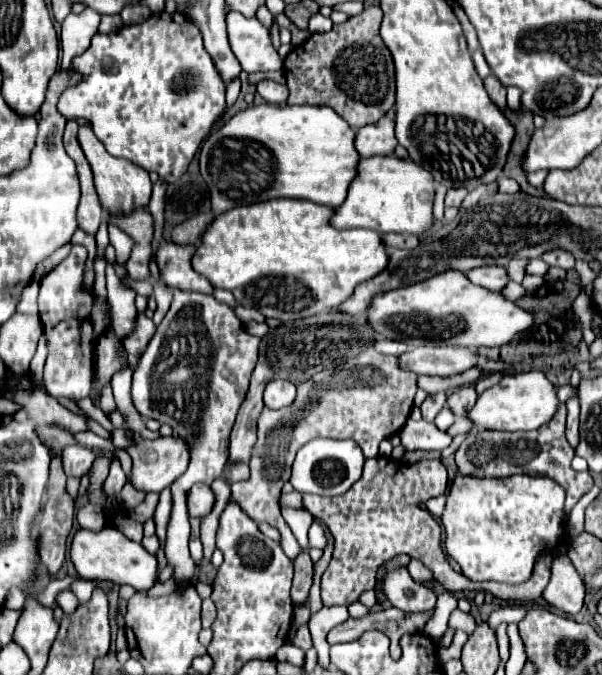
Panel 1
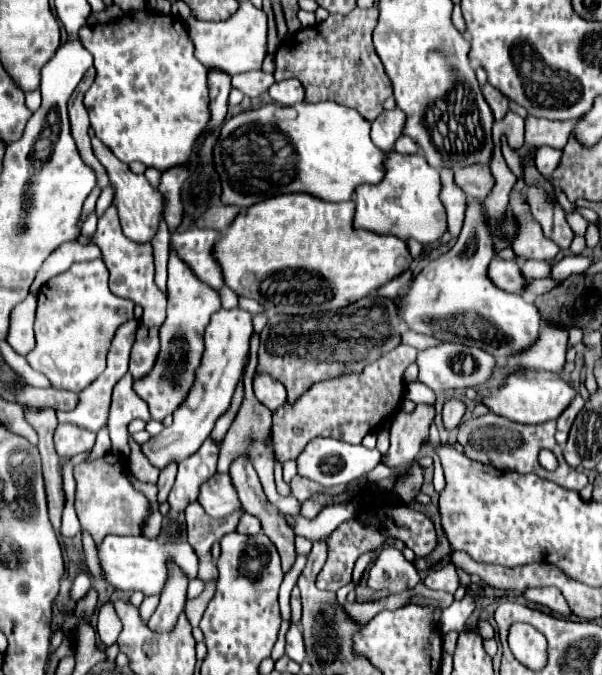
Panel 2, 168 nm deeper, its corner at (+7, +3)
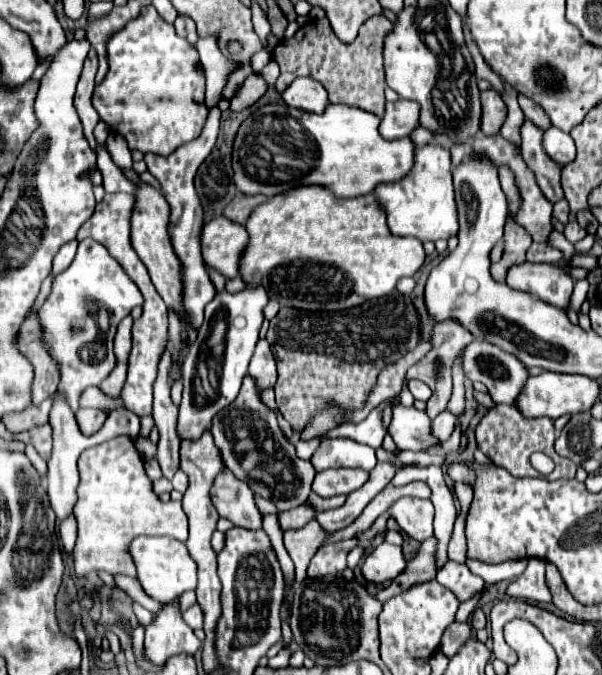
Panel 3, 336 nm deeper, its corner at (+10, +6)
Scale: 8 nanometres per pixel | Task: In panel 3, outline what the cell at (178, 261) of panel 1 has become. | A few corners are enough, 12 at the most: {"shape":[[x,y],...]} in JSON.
{"shape":[[217,216],[201,234],[203,262],[239,276],[249,244],[243,224]]}

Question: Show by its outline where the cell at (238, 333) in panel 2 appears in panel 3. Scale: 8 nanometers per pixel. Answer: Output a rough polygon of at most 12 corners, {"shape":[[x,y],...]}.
{"shape":[[267,290],[217,292],[183,362],[177,432],[197,438],[247,374]]}

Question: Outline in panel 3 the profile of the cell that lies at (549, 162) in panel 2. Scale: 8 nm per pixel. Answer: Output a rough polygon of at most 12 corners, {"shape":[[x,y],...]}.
{"shape":[[555,126],[545,132],[545,150],[567,166],[575,160],[575,142]]}

